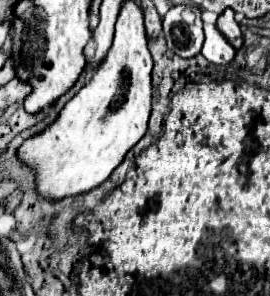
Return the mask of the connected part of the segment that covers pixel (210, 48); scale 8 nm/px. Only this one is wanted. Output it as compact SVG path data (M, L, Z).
M204 24L204 34L206 34L206 40L204 40L202 56L212 64L228 64L228 62L232 62L236 50L222 36L222 32L216 28L216 24Z

